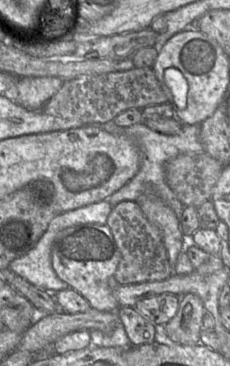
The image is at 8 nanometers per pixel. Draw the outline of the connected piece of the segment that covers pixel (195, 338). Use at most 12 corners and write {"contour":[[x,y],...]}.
{"contour":[[185,294],[165,324],[178,344],[200,343],[204,304]]}

